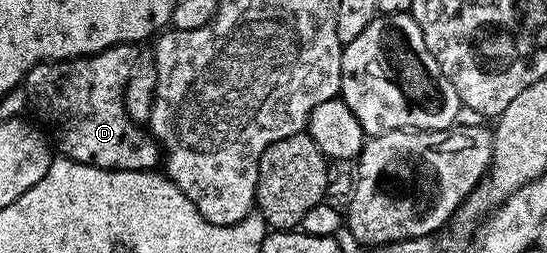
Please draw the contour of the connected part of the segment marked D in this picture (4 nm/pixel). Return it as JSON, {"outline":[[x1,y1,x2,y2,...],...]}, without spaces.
{"outline":[[127,42,111,46,97,54,87,54,84,58,70,58,66,62,40,62,30,68,30,72,24,77,22,91,24,90,33,112,36,113,35,121,43,127,47,137,63,157,99,170,152,172,161,165,161,147,143,125,130,120,124,103,126,84,132,75,137,53,137,47]]}

